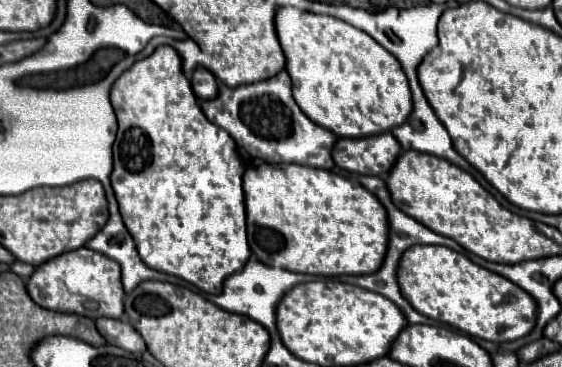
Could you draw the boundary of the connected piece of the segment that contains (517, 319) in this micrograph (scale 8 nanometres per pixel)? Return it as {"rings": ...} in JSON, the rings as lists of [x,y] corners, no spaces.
{"rings":[[[441,245],[409,247],[399,261],[397,283],[401,295],[415,311],[461,329],[471,337],[493,343],[515,341],[527,335],[535,325],[537,309],[531,295],[515,287],[509,279],[503,279],[501,275],[471,263],[465,255]]]}

